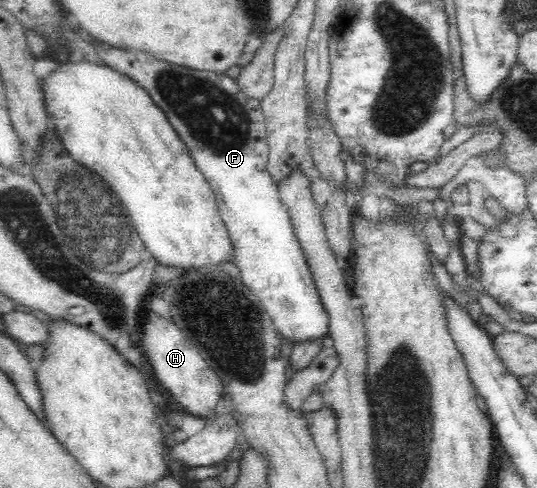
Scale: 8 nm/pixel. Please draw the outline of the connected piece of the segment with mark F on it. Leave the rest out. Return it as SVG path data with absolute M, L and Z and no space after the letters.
M108 45L102 47L100 55L104 61L108 61L106 63L108 66L122 73L130 73L130 77L134 77L136 81L142 81L142 85L150 89L150 95L154 97L154 101L158 101L158 105L166 109L170 122L189 147L198 170L205 175L206 182L214 192L219 214L232 242L232 250L234 250L232 262L240 269L241 281L262 302L278 335L296 345L313 341L313 343L322 343L323 347L324 341L330 338L328 331L330 316L320 299L310 266L294 233L289 213L279 198L279 185L266 172L269 148L266 119L261 109L261 101L242 93L234 79L226 73L219 74L181 65L170 65L166 61L158 61L148 53L122 51Z

